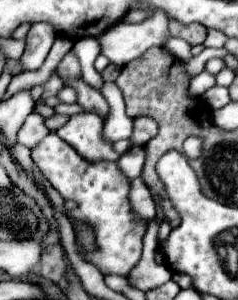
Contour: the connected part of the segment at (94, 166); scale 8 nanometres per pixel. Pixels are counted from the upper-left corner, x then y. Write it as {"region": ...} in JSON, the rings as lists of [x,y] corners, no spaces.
{"region":[[[53,131],[31,151],[33,161],[49,179],[49,183],[61,193],[63,199],[75,201],[79,207],[69,211],[79,221],[87,221],[95,227],[97,233],[97,249],[85,257],[93,263],[101,273],[117,273],[127,275],[141,257],[145,225],[131,213],[129,207],[129,181],[119,171],[119,167],[111,161],[89,163],[85,161],[71,145],[59,139]]]}

